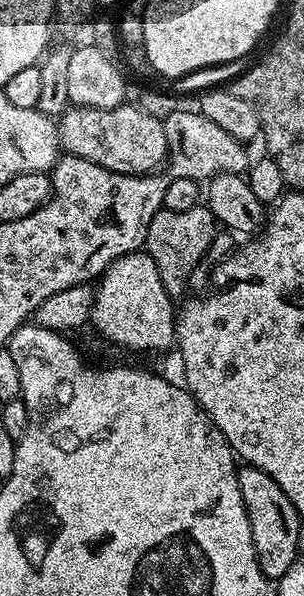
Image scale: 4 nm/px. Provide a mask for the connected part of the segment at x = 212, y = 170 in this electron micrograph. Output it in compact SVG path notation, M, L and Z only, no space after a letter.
M179 109L164 122L170 179L188 177L199 181L209 181L215 175L242 175L247 170L247 144L232 137L232 133L224 133L220 125L208 121L208 117L204 117L196 109L190 109L190 111Z

